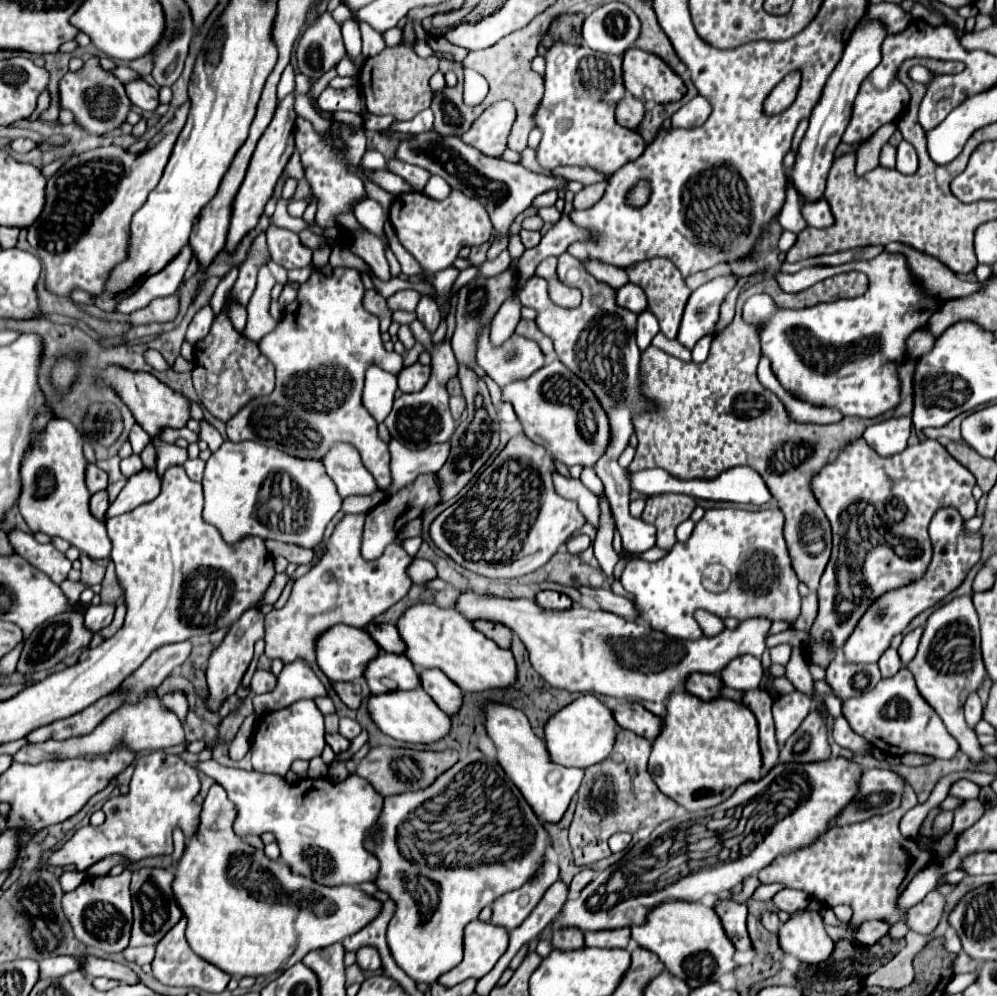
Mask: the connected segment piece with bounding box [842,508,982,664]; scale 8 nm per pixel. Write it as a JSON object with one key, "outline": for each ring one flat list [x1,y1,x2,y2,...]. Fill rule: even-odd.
{"outline":[[942,508,934,514,930,522,930,538,934,546,934,558,920,582,914,582,912,586,906,586,904,590,896,590,892,594,886,594,884,598,878,598,872,608,864,614,864,620,860,620,860,626,852,632,850,640,844,644,844,654,848,664,872,664,878,662,880,656,890,646,890,640,896,634,902,634,902,630,910,624,914,616,924,612,926,608,938,604,944,596,948,596,952,590,956,590,970,570,970,566,980,558,980,534,966,534,962,528,962,518,958,510,954,508]]}

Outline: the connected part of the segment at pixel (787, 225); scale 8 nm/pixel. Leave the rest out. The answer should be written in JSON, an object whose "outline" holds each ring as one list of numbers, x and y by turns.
{"outline":[[788,174,788,180,786,180,786,202,784,202,784,208,780,212,780,218,778,218,780,226,784,230,790,230,794,234,798,234,800,230,806,228,806,222,800,214,800,204,798,204,798,192,792,184,792,178]]}

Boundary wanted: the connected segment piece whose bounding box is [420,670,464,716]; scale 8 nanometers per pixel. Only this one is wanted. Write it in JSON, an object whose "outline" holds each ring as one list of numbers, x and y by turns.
{"outline":[[424,670,420,672,422,688,432,696,432,700,450,716,458,714,462,708,462,690,452,684,452,680,440,670]]}

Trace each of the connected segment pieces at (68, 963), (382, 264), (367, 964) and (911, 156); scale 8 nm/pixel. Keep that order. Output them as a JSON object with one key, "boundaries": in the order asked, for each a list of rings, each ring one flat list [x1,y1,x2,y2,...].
{"boundaries":[[[56,956,40,962,40,978,62,978,70,972,82,970,84,960,76,956]],[[354,232,352,252,370,266,376,278,380,278,382,282,390,282,392,274,390,274,388,260,384,256,384,244,386,244,386,238,376,238,370,232,364,232,364,234]],[[364,946,356,952,356,964,362,968,362,970,380,970,382,968,382,962,380,962,380,954,376,948,372,946]],[[902,140,898,144,898,152,896,152,896,170,900,170,902,174,914,174,916,168,918,168,916,150,910,142]]]}

